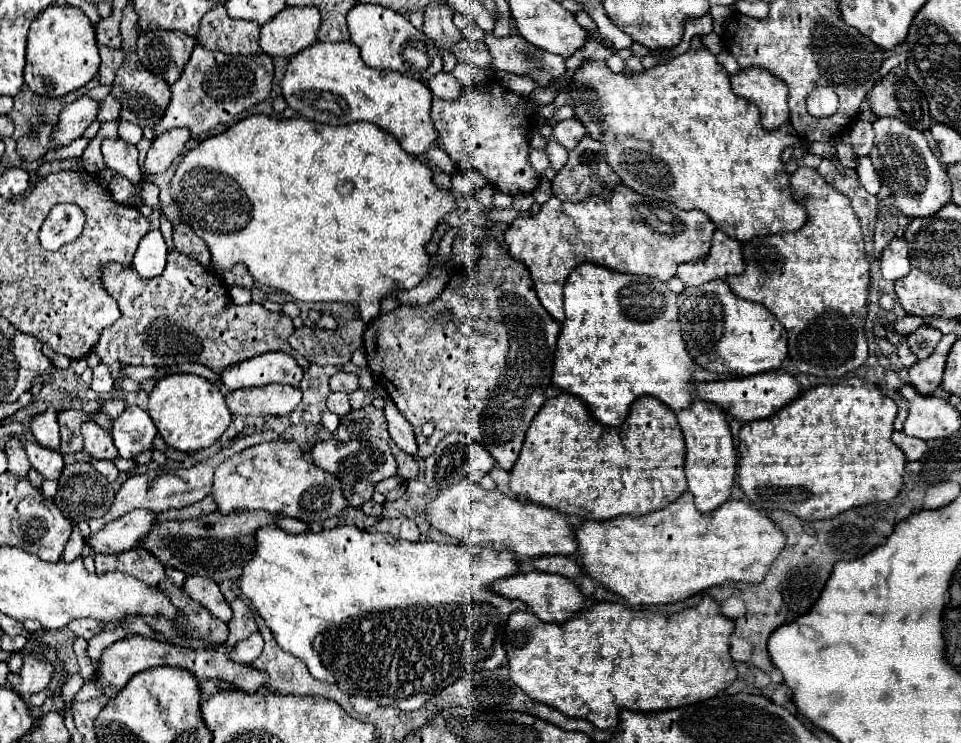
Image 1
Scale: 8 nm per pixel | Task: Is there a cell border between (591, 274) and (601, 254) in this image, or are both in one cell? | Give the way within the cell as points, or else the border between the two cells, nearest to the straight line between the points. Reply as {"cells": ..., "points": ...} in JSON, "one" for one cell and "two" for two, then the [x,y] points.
{"cells":"two","points":[[562,324],[565,320],[563,301],[565,283],[573,269],[576,269],[583,263],[594,263],[619,273],[648,275],[659,281],[666,282]]}

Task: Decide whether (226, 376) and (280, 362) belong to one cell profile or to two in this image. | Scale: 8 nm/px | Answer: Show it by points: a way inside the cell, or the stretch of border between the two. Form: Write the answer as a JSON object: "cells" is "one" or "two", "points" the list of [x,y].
{"cells":"one","points":[[237,374],[264,359]]}

